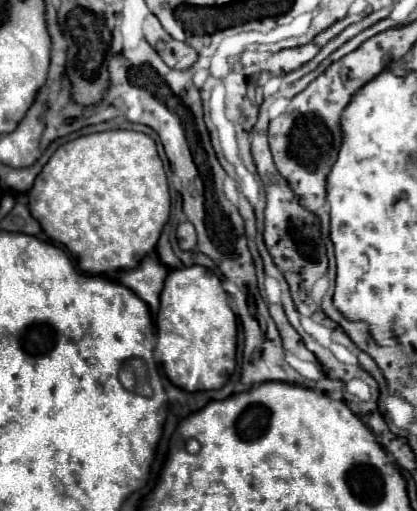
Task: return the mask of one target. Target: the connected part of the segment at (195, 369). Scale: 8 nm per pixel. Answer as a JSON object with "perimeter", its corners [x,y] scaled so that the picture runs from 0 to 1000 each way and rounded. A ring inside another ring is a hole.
{"perimeter":[[[487,521],[410,528],[386,571],[386,607],[376,618],[376,673],[391,724],[405,744],[448,763],[520,763],[564,724],[568,622],[544,595],[530,548]]]}

